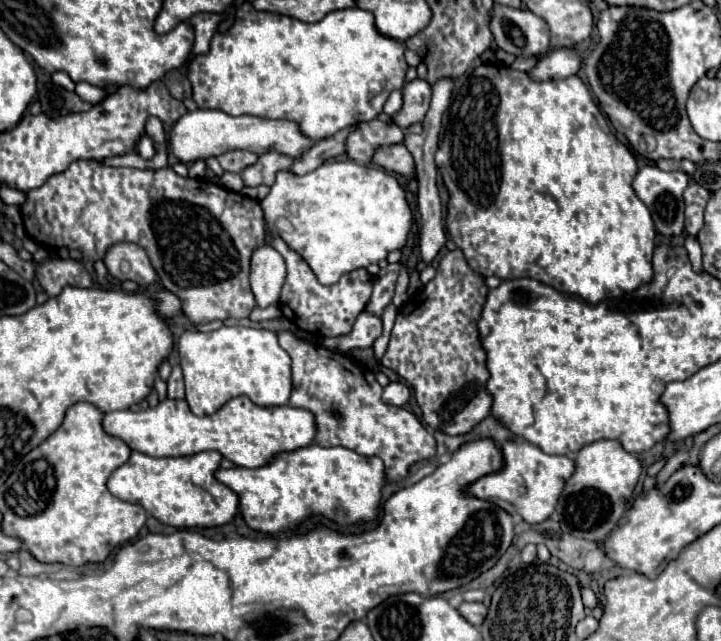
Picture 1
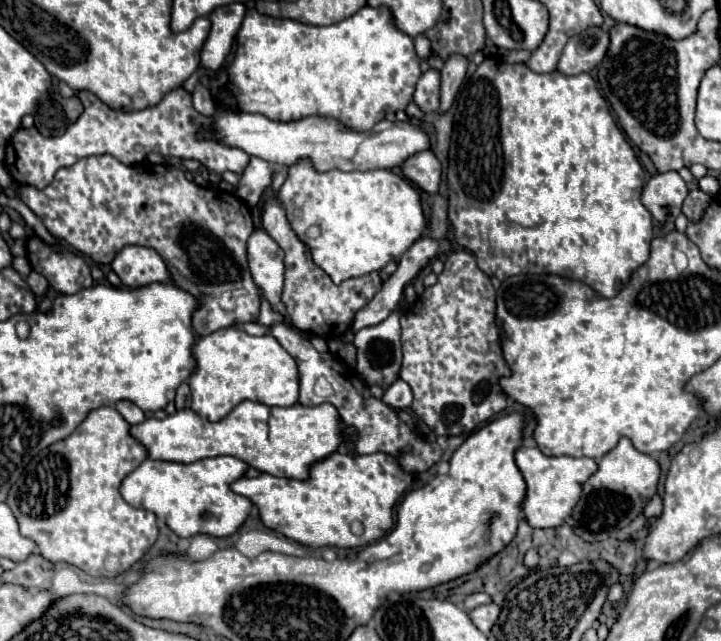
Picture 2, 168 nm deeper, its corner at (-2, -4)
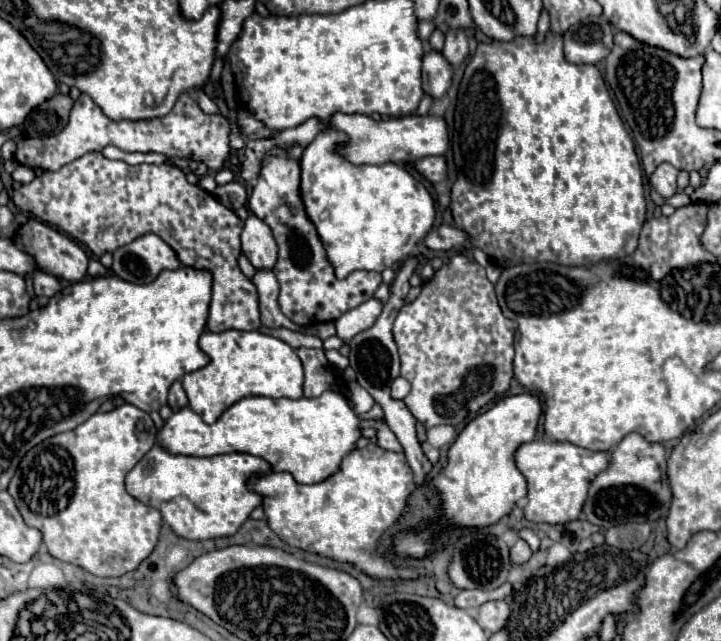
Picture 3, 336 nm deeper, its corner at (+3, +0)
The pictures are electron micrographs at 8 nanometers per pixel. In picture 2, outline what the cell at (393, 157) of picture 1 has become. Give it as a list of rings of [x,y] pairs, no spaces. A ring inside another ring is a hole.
[[[431,150],[427,152],[417,152],[415,156],[409,156],[401,164],[401,172],[407,180],[417,184],[423,192],[435,194],[439,190],[439,180],[441,180],[441,164],[435,158]]]

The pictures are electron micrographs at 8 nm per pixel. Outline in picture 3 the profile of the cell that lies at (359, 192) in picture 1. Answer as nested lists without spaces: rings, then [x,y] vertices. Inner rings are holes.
[[[324,130],[320,132],[312,144],[304,150],[300,164],[302,164],[302,200],[306,204],[306,212],[310,220],[314,222],[320,240],[326,248],[328,260],[336,270],[336,278],[346,278],[348,274],[356,270],[374,270],[382,272],[384,268],[390,268],[394,262],[404,260],[412,254],[418,242],[426,238],[430,228],[434,226],[436,208],[430,192],[424,188],[420,180],[416,180],[408,170],[404,170],[398,164],[362,164],[356,166],[348,162],[338,148],[348,144],[348,136],[338,130]]]

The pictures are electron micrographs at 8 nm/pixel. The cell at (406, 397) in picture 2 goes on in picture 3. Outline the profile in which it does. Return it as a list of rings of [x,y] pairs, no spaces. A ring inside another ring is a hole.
[[[398,376],[398,378],[392,382],[392,398],[404,398],[408,392],[410,392],[408,380],[402,378],[402,376]]]

